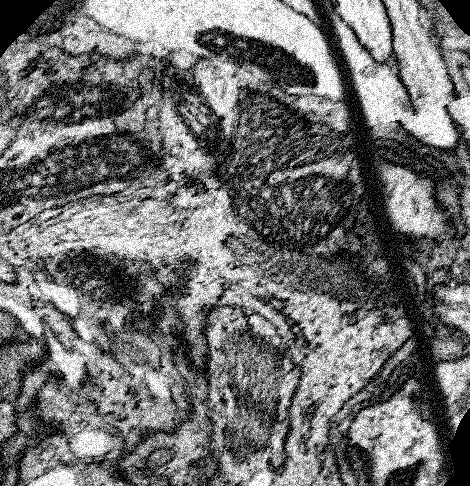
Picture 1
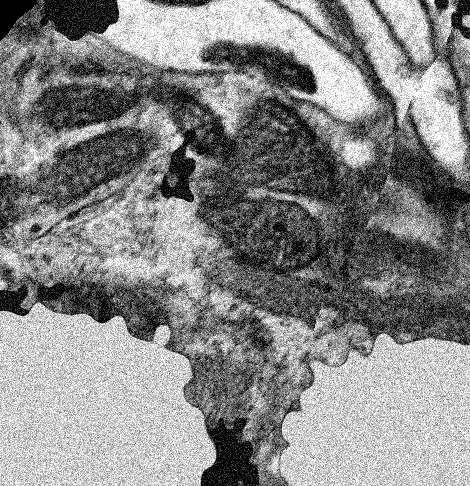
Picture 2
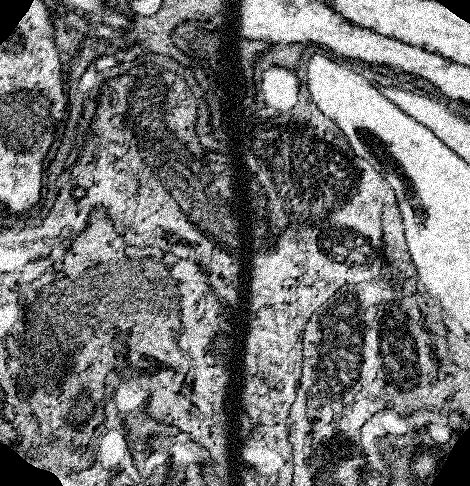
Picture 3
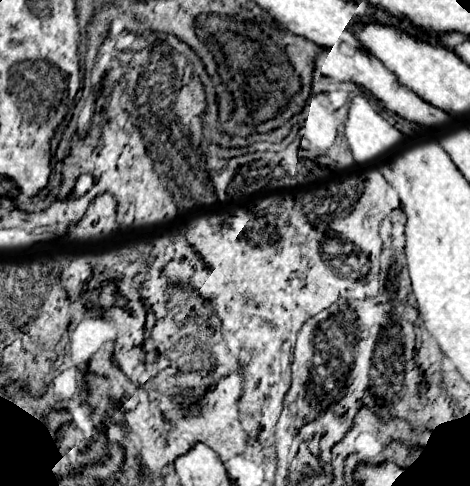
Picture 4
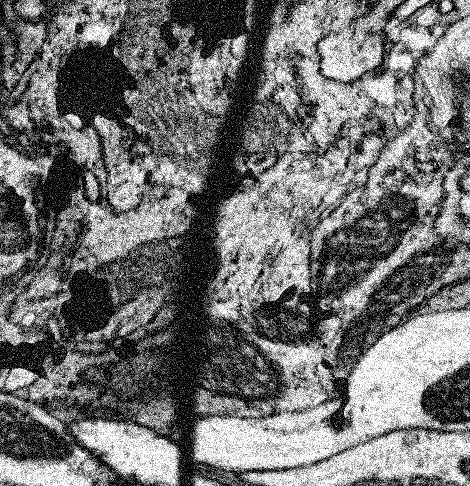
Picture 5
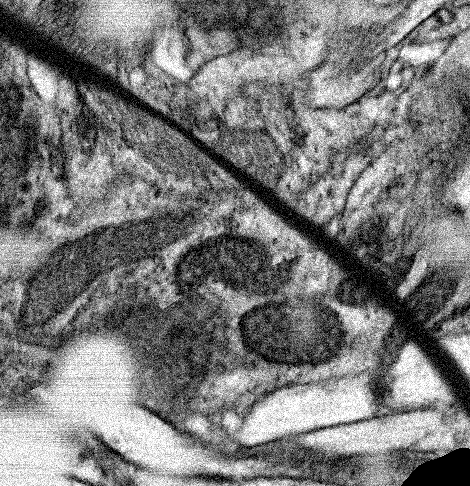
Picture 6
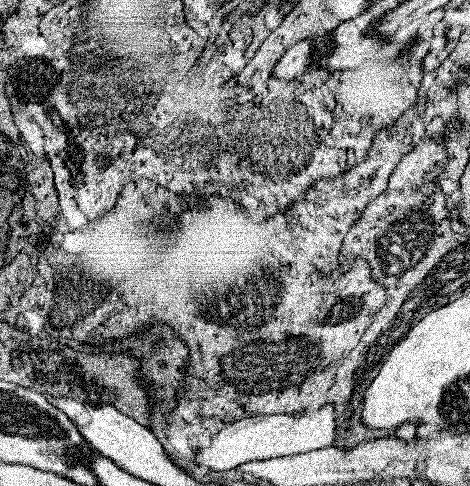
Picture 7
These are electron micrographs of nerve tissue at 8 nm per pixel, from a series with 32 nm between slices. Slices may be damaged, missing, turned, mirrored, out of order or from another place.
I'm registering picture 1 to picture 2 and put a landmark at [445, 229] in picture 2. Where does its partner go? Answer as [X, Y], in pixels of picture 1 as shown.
[431, 204]

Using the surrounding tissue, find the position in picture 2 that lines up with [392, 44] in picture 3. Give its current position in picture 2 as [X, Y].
[381, 29]

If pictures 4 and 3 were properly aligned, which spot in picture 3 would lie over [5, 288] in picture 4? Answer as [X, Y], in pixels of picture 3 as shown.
[33, 359]

